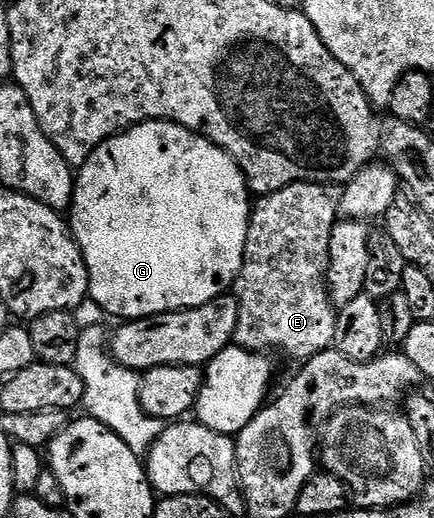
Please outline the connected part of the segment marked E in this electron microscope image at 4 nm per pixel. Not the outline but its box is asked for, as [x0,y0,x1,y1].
[234,183,344,362]

